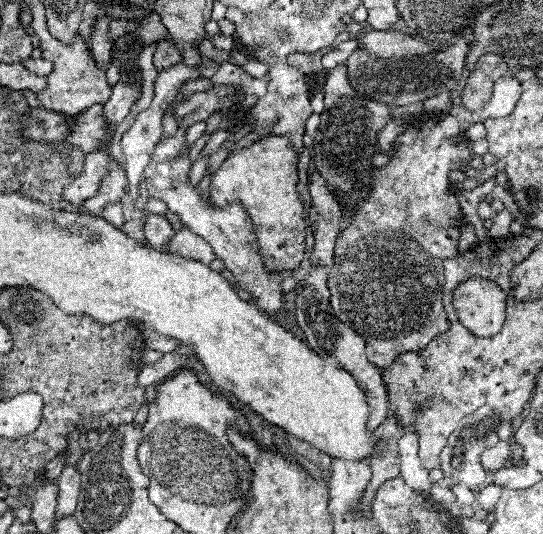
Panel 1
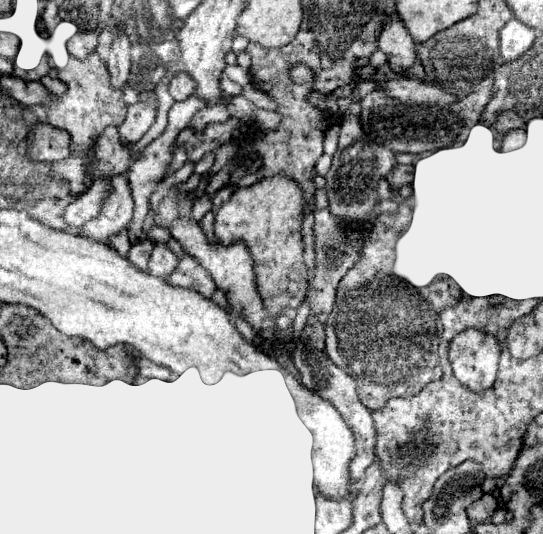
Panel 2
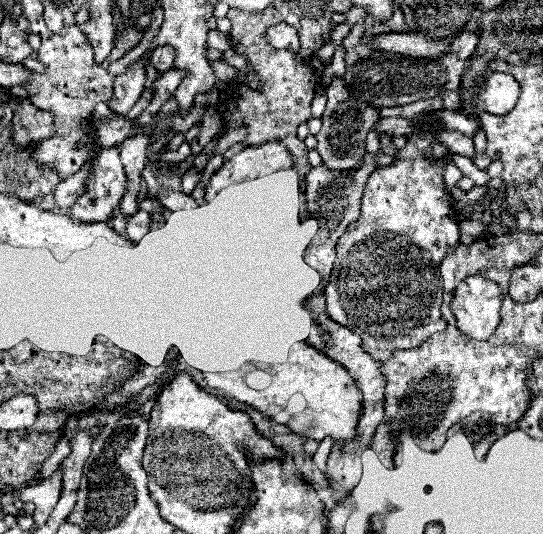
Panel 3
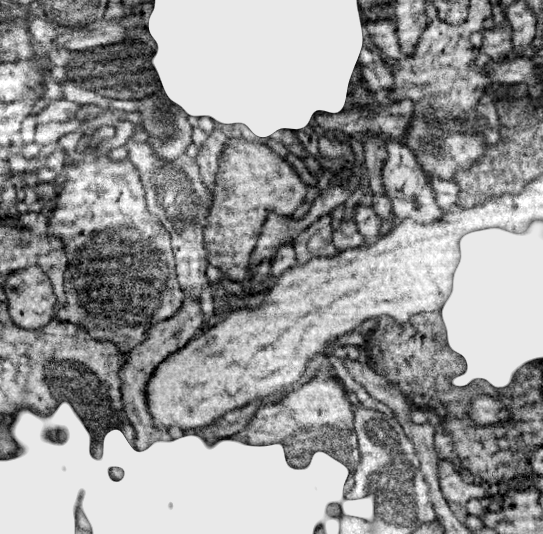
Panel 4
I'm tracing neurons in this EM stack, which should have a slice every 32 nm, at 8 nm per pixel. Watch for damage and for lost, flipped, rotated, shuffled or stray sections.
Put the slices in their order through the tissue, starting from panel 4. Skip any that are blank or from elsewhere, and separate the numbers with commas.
4, 3, 2, 1

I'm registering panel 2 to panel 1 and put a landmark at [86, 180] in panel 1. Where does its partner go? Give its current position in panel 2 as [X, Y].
[93, 202]

